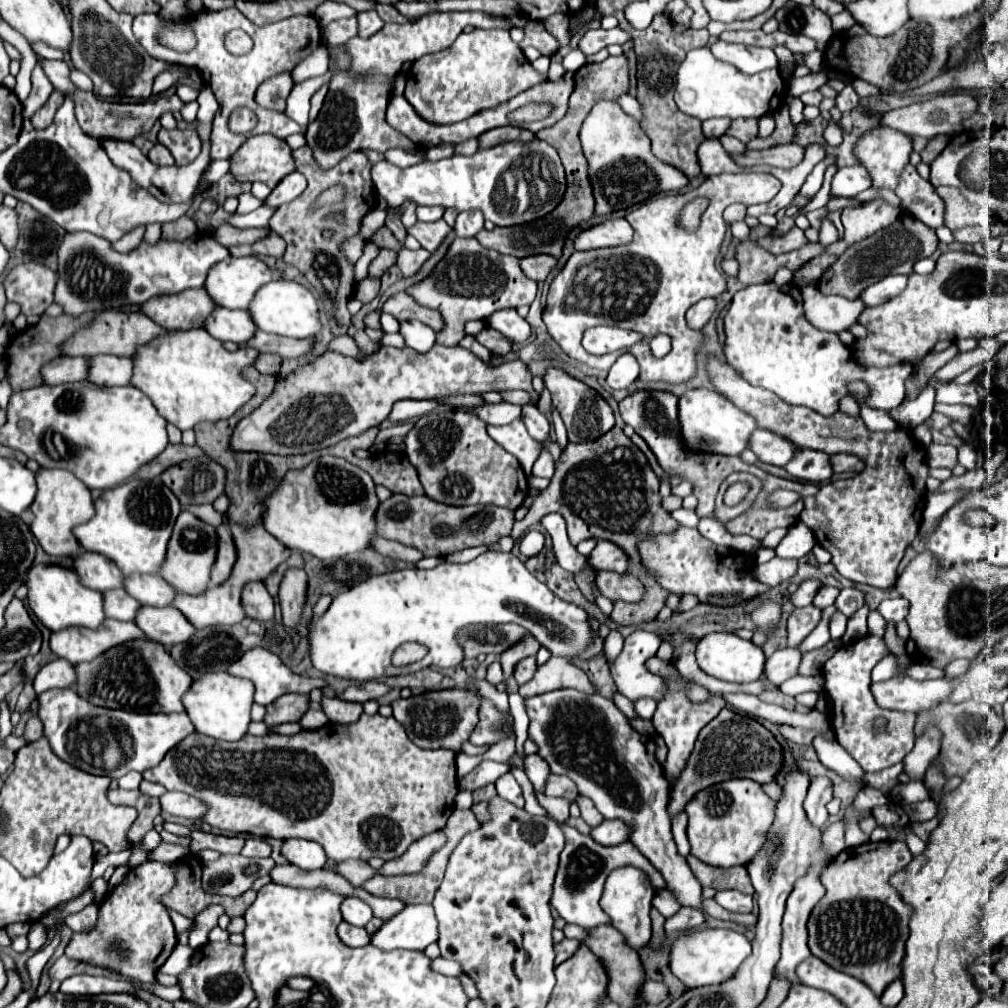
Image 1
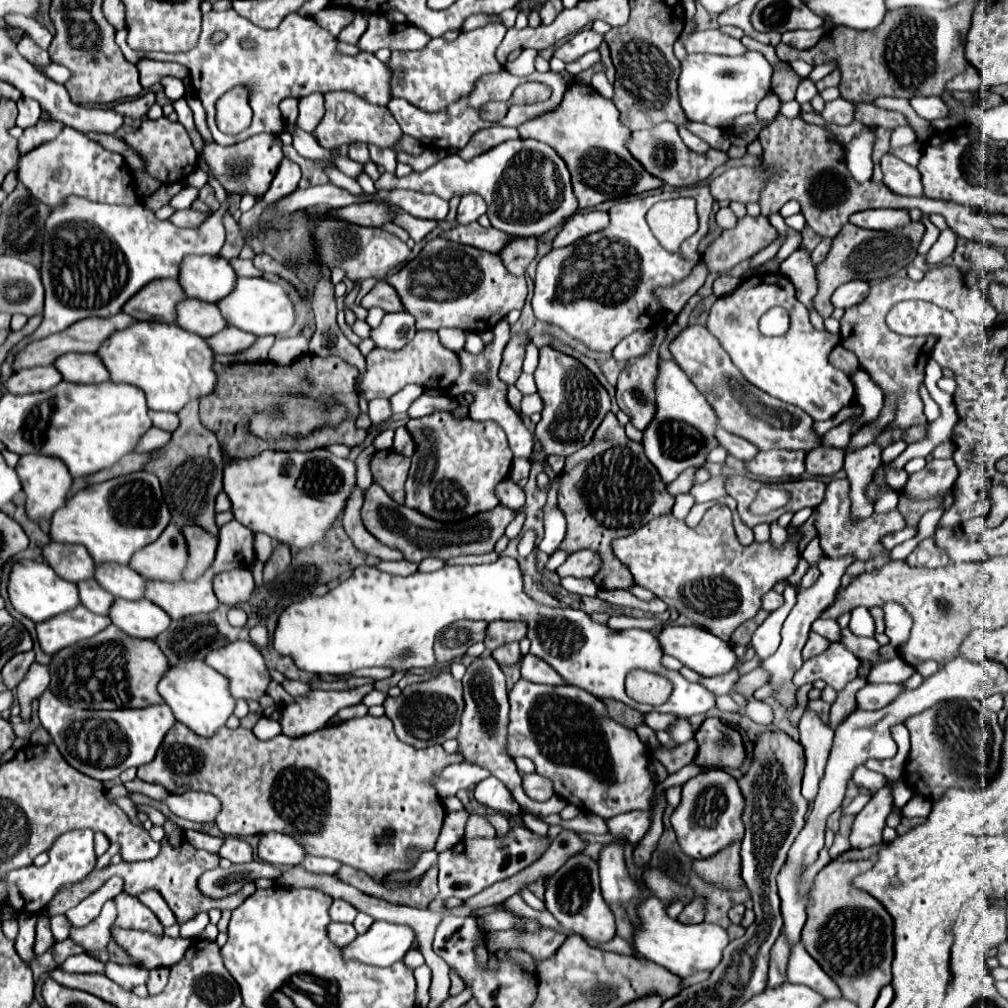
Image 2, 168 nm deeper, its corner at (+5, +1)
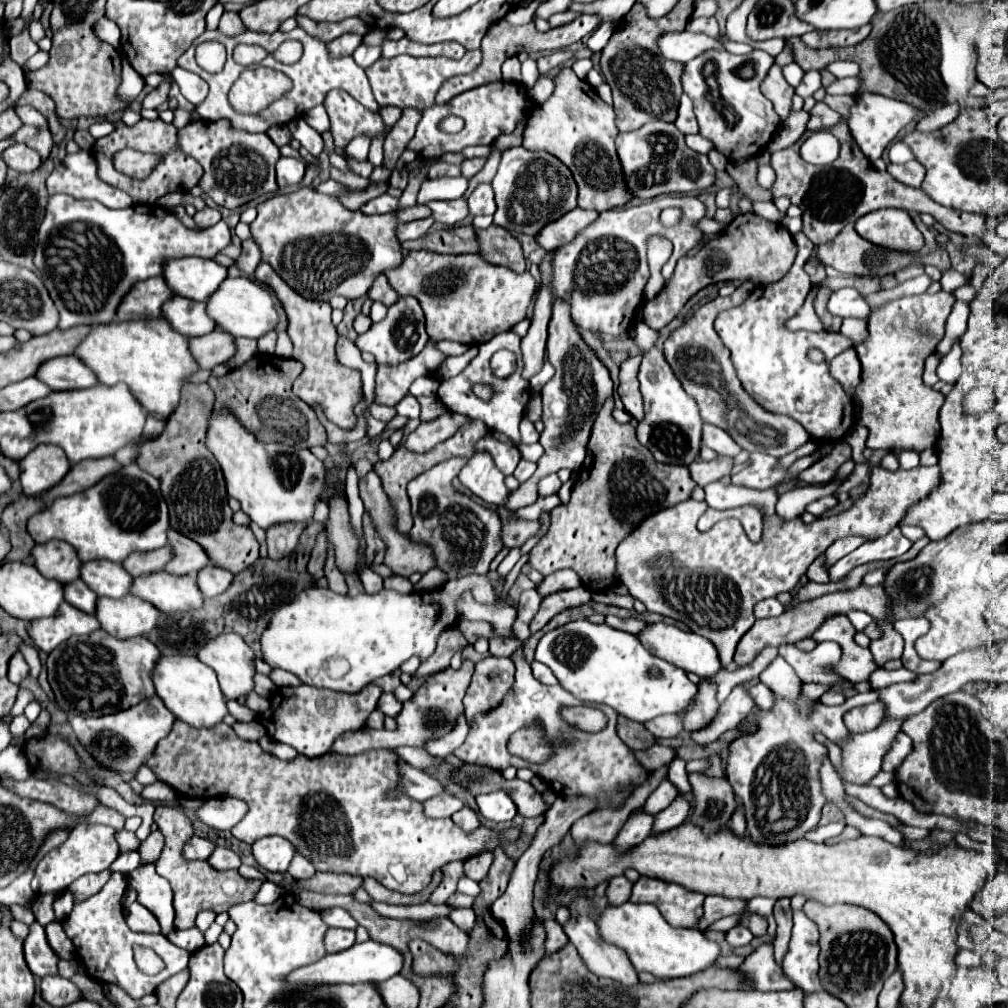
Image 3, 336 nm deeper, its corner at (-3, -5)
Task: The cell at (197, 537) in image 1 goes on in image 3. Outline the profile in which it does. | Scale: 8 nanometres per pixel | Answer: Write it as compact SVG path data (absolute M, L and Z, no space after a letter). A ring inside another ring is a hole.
M167 544L167 546L159 548L159 550L131 554L129 558L125 558L123 566L131 576L145 576L145 574L165 570L169 558L173 558L173 548Z

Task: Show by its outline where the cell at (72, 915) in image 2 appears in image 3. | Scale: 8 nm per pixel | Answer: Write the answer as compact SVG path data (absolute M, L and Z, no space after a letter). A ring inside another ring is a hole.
M113 872L111 880L95 896L91 896L85 902L79 902L79 904L73 906L73 912L65 918L63 928L65 928L67 936L73 940L75 950L79 954L79 960L85 964L89 976L93 976L97 980L103 980L107 984L117 984L125 992L129 992L131 998L137 1000L145 994L153 994L155 988L163 980L167 980L169 976L185 970L187 964L189 964L191 952L171 944L167 940L167 936L163 936L163 934L141 934L141 932L129 930L129 926L125 924L125 918L123 918L123 908L119 904L125 888L127 888L127 876L119 874L119 872ZM135 944L153 948L163 958L165 968L155 976L149 976L149 974L141 972L135 964L135 958L133 958L133 946Z

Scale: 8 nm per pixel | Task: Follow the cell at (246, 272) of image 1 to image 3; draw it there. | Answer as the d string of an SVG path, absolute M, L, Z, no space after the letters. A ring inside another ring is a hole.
M181 258L167 262L163 266L163 276L173 294L207 302L209 296L213 296L213 292L227 278L227 268L215 260Z

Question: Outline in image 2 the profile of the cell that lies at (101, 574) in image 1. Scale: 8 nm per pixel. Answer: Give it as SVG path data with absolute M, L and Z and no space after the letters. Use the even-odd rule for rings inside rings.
M49 542L43 546L43 558L65 580L73 580L77 584L79 580L93 578L95 562L81 544Z

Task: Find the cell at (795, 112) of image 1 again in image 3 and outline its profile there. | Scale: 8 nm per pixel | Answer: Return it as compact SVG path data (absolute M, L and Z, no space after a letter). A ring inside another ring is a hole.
M845 122L833 126L829 132L841 144L839 158L835 162L831 162L829 166L809 166L801 158L799 148L811 136L811 132L805 132L793 146L771 152L771 166L777 174L773 186L769 188L773 194L773 200L787 196L791 200L791 204L795 204L803 210L803 220L821 222L821 228L825 228L825 230L821 230L821 244L831 242L843 230L843 226L857 222L861 216L875 212L875 210L881 210L881 208L915 210L919 214L927 212L939 224L943 224L947 230L957 232L961 236L983 238L983 234L987 232L987 218L983 214L967 214L967 212L957 212L953 208L941 206L941 204L933 202L923 190L917 190L917 188L913 190L909 186L903 186L897 180L889 178L887 172L875 170L873 164L859 150L857 142L853 142L853 136L849 134L849 126ZM817 176L819 176L819 182L817 182ZM829 222L831 222L831 230L827 230ZM835 228L837 228L837 232L835 232Z

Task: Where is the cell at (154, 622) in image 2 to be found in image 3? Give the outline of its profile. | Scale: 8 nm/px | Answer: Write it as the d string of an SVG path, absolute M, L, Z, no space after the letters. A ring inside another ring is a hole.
M125 596L121 600L99 598L95 618L101 622L101 628L117 638L135 638L147 636L153 626L159 622L159 610L137 598Z

